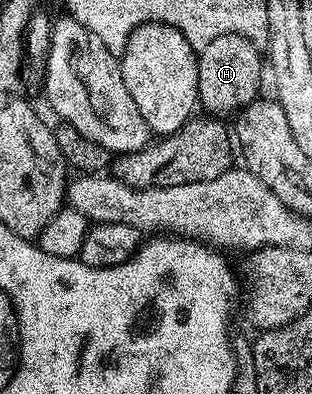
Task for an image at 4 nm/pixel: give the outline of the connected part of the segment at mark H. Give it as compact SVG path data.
M234 32L233 34L221 34L221 38L213 38L213 42L209 42L209 46L198 53L197 59L199 62L197 100L200 105L203 103L204 113L215 118L223 118L226 117L226 112L238 113L260 95L259 83L262 82L263 76L265 80L265 64L261 59L260 49L253 42L246 40L242 34Z

